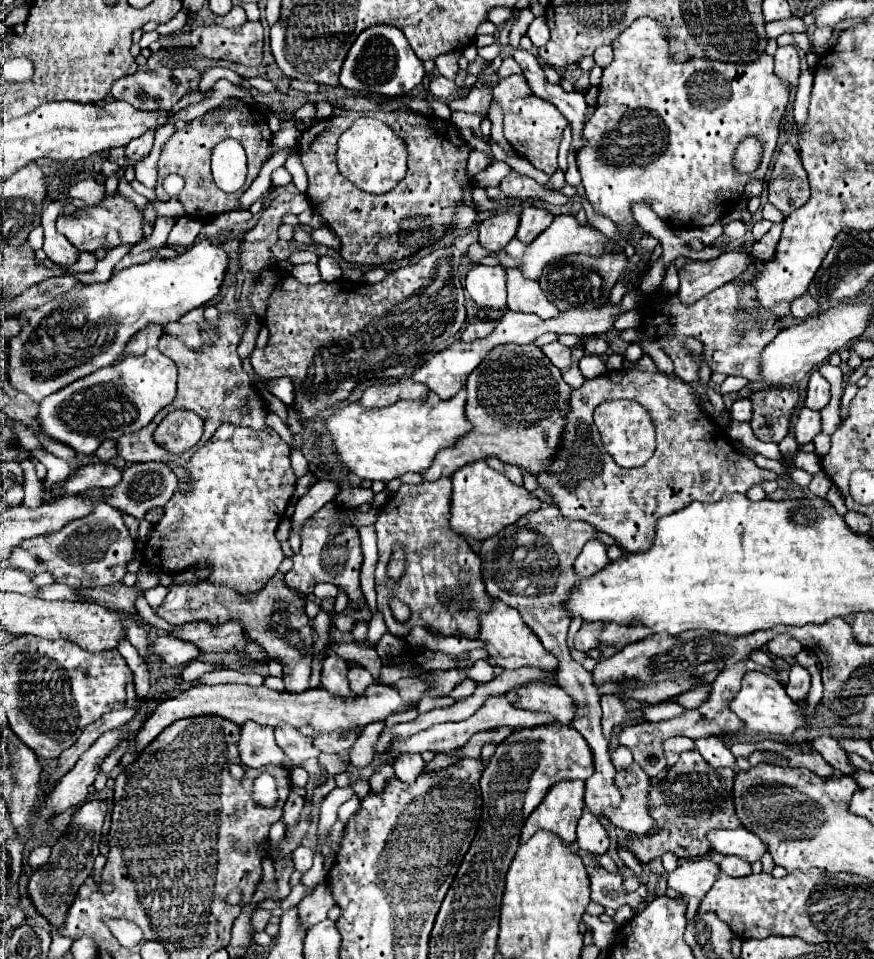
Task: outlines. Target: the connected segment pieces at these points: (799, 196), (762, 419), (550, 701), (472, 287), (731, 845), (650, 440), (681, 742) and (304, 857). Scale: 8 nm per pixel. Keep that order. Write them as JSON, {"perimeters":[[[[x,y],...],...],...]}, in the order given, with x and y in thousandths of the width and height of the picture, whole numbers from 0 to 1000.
{"perimeters":[[[[905,150],[894,152],[880,184],[880,211],[900,227],[926,209],[923,179]]],[[[864,405],[859,411],[862,419],[862,436],[859,446],[862,453],[871,461],[887,461],[891,463],[900,450],[907,430],[914,421],[914,407],[912,405]]],[[[605,711],[603,715],[587,717],[578,724],[580,730],[594,738],[626,742],[637,749],[637,753],[653,757],[660,749],[660,736],[656,728],[640,715],[626,715],[621,711]]],[[[543,277],[534,286],[532,302],[550,321],[576,323],[580,319],[578,282],[573,277]]],[[[841,863],[841,865],[814,865],[809,870],[809,876],[814,884],[823,891],[839,891],[855,899],[866,899],[878,888],[878,882],[868,872],[857,868],[855,863]]],[[[699,417],[690,419],[681,425],[678,432],[681,444],[688,453],[692,469],[699,473],[704,484],[713,488],[727,488],[736,486],[749,471],[749,446],[745,432],[727,417]]],[[[765,770],[759,774],[763,797],[770,799],[777,792],[777,786],[784,782],[795,782],[795,774],[791,770]]],[[[342,882],[335,888],[335,901],[338,901],[338,907],[349,911],[356,905],[356,901],[358,901],[358,888],[354,884],[349,884],[349,882]]]]}

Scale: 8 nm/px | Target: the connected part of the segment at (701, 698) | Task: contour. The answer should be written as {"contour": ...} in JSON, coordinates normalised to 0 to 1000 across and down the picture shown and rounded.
{"contour":[[[804,713],[804,715],[800,715],[800,717],[793,717],[793,719],[788,719],[788,722],[784,722],[784,724],[777,724],[775,728],[772,728],[772,732],[777,734],[777,736],[781,736],[781,738],[797,738],[800,734],[804,734],[807,730],[809,730],[809,726],[811,726],[811,713]]]}

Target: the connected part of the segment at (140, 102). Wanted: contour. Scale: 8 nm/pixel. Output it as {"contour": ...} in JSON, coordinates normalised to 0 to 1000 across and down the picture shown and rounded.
{"contour":[[[223,71],[157,73],[154,77],[148,77],[148,79],[132,83],[132,88],[127,90],[127,100],[132,104],[143,104],[159,115],[180,115],[180,113],[196,115],[209,102],[209,98],[214,98],[216,94],[225,94],[228,81],[230,81],[230,75]]]}

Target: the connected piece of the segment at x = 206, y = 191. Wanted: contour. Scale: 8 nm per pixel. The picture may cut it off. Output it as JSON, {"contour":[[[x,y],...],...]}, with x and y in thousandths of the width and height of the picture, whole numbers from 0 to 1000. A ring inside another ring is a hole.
{"contour":[[[271,106],[271,108],[255,108],[255,111],[251,111],[251,113],[246,113],[244,117],[239,117],[239,119],[235,119],[235,121],[230,121],[230,123],[225,123],[225,125],[221,125],[219,129],[214,129],[212,133],[207,133],[207,136],[203,136],[189,150],[186,150],[186,156],[184,156],[184,163],[182,163],[182,167],[180,169],[180,177],[181,177],[181,189],[177,196],[180,204],[182,204],[182,209],[193,209],[193,204],[191,204],[191,200],[186,200],[186,186],[191,184],[191,181],[205,181],[207,186],[212,186],[212,196],[207,198],[207,202],[205,202],[205,211],[212,215],[212,219],[214,219],[214,223],[216,225],[221,225],[221,227],[228,227],[228,229],[235,229],[235,227],[241,227],[241,225],[246,225],[246,223],[253,223],[253,221],[262,221],[262,219],[267,219],[269,215],[271,215],[271,209],[273,209],[273,204],[278,202],[278,198],[283,198],[285,194],[287,194],[287,190],[294,186],[294,181],[296,181],[296,177],[299,177],[299,173],[301,173],[301,169],[303,167],[308,167],[310,165],[310,144],[312,144],[312,138],[310,138],[310,133],[308,133],[308,129],[305,129],[305,125],[303,125],[305,121],[301,119],[301,117],[296,117],[296,115],[292,115],[292,113],[287,113],[285,108],[280,108],[280,106]],[[260,144],[269,144],[269,146],[273,146],[276,150],[278,150],[278,154],[280,154],[280,158],[283,158],[283,173],[285,173],[285,179],[283,179],[283,190],[280,190],[280,196],[278,198],[273,198],[273,200],[269,200],[269,202],[260,202],[260,200],[255,200],[253,196],[248,196],[248,192],[244,190],[244,184],[241,184],[241,175],[239,175],[239,169],[241,169],[241,161],[244,161],[244,154],[253,148],[253,146],[260,146]]]}

